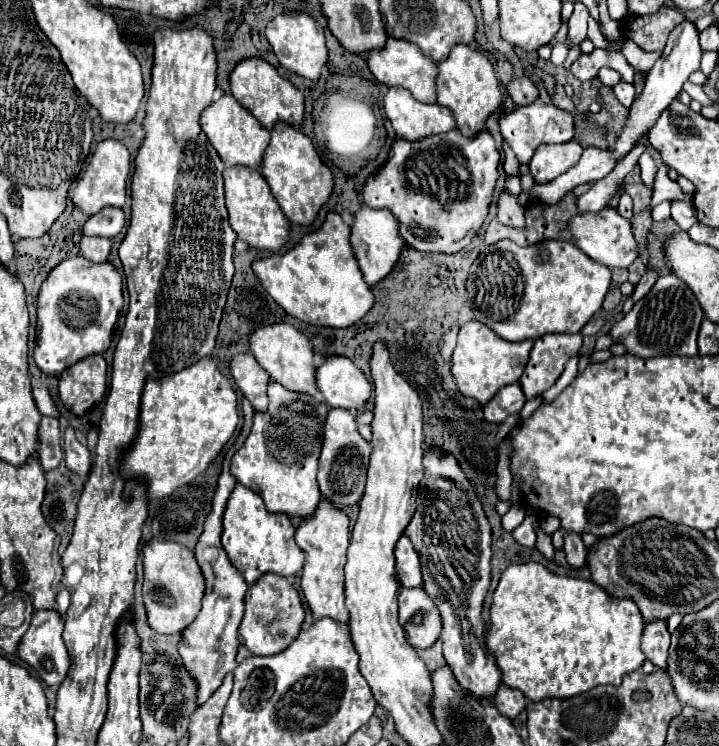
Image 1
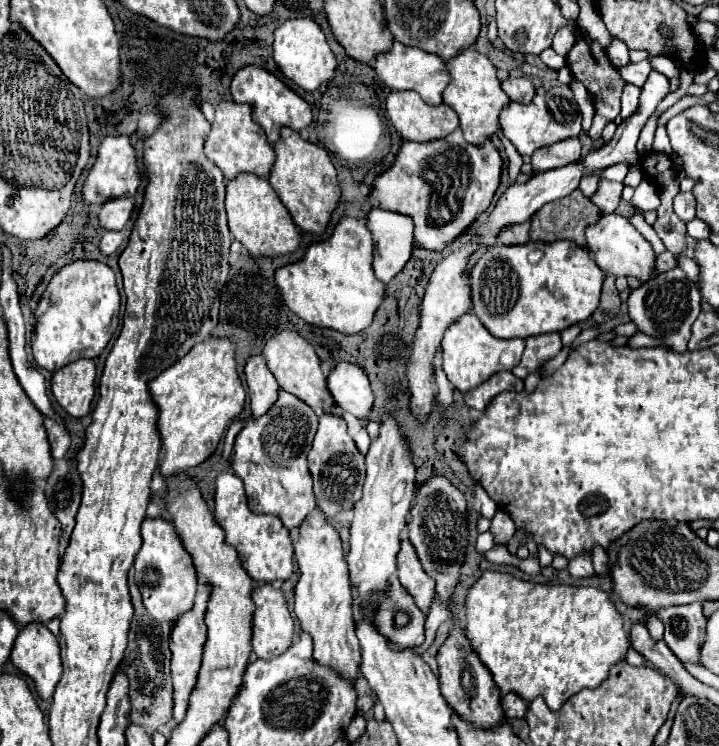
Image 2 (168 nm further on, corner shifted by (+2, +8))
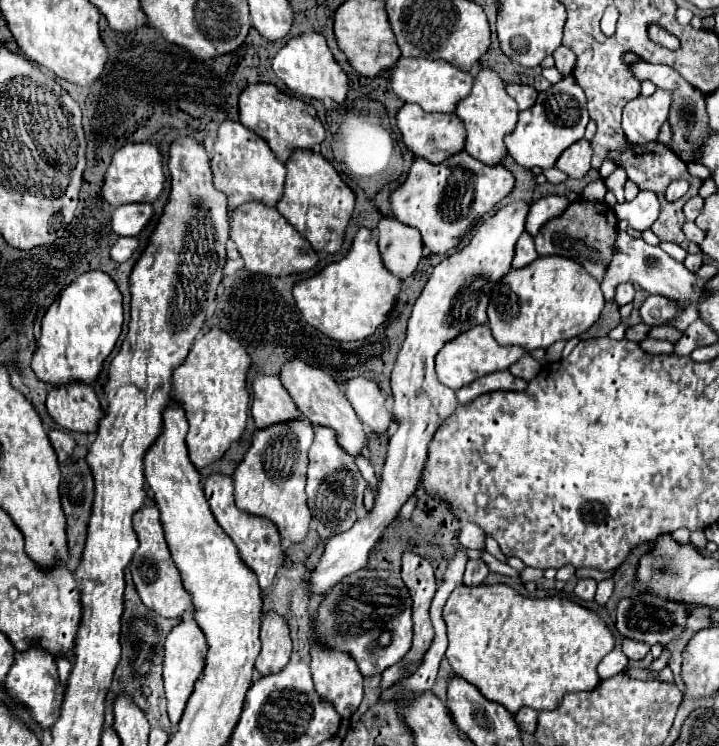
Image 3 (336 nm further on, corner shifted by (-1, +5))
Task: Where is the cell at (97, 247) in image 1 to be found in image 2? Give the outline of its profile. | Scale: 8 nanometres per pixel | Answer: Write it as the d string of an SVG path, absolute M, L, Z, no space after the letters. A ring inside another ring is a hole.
M106 232L102 236L102 240L100 240L100 250L102 250L102 254L110 256L122 246L122 242L124 242L124 234L122 232Z

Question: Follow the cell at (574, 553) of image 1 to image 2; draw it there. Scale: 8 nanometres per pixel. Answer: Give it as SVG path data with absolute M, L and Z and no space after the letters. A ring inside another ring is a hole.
M580 556L580 558L570 560L568 572L570 572L574 578L588 578L588 576L594 576L592 558L590 558L590 556Z

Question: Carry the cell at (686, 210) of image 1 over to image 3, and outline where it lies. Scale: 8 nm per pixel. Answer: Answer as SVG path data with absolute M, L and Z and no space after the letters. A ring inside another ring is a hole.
M699 195L693 197L693 199L689 199L689 201L685 203L685 207L683 207L683 213L685 213L687 221L695 221L697 215L699 215L699 211L701 211L701 207L703 207L703 199L701 199Z

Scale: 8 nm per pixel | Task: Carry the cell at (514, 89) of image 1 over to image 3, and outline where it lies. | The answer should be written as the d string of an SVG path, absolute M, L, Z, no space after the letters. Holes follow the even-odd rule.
M507 85L507 93L517 101L521 111L533 107L533 103L537 99L537 89L531 85Z

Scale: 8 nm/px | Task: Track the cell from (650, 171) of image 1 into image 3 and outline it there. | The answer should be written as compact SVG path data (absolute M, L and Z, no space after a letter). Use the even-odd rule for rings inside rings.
M639 191L639 195L629 203L617 203L615 213L625 219L629 227L643 231L651 227L659 217L659 199L653 191Z

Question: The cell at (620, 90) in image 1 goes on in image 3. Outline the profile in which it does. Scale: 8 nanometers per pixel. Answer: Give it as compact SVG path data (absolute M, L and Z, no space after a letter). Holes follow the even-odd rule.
M657 89L651 97L639 95L623 109L623 131L635 145L645 145L657 139L659 127L667 119L673 95Z

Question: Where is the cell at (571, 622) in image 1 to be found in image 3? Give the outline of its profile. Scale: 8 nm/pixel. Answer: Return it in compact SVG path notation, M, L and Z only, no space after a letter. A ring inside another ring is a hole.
M503 583L457 587L447 599L443 619L449 635L445 655L453 671L477 685L489 701L501 703L509 713L515 713L521 707L531 707L535 711L555 709L567 693L593 691L601 681L597 665L615 647L615 633L595 611L589 611L567 597L523 597Z

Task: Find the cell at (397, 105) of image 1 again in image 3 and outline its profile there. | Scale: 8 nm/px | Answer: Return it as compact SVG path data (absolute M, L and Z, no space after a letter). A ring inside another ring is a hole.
M405 103L397 113L397 127L403 135L403 143L417 157L425 157L431 163L441 163L465 147L465 127L455 113L427 113L419 105Z

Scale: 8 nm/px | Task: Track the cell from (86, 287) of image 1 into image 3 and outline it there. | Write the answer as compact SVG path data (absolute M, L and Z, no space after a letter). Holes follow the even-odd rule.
M87 271L65 287L59 299L47 309L41 321L41 337L33 353L31 369L51 385L69 383L71 379L93 383L103 361L115 349L123 325L121 291L103 271Z

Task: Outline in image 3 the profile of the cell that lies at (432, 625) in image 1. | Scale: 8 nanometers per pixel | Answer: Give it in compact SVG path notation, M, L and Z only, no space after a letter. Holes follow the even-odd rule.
M359 569L341 579L329 593L317 611L317 635L331 649L349 651L363 675L375 675L393 663L399 663L413 643L413 621L411 621L411 597L401 577L389 577L383 569Z

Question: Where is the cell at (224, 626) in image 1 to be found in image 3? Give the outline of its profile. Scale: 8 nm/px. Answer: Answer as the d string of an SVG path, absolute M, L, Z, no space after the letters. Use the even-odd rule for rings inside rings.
M189 609L183 613L181 621L171 629L165 641L165 661L163 661L163 679L165 679L165 695L167 695L167 713L171 719L171 725L175 727L181 719L181 713L187 705L187 699L193 691L193 685L197 677L203 673L205 665L205 653L207 653L207 641L203 631L199 629L195 621L195 609Z

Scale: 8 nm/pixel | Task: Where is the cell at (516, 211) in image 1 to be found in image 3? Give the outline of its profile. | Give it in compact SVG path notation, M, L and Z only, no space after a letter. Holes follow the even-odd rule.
M525 231L519 241L517 241L517 247L515 247L515 257L513 257L513 267L525 267L529 265L531 261L535 261L539 255L535 251L535 245L533 245L533 237Z

